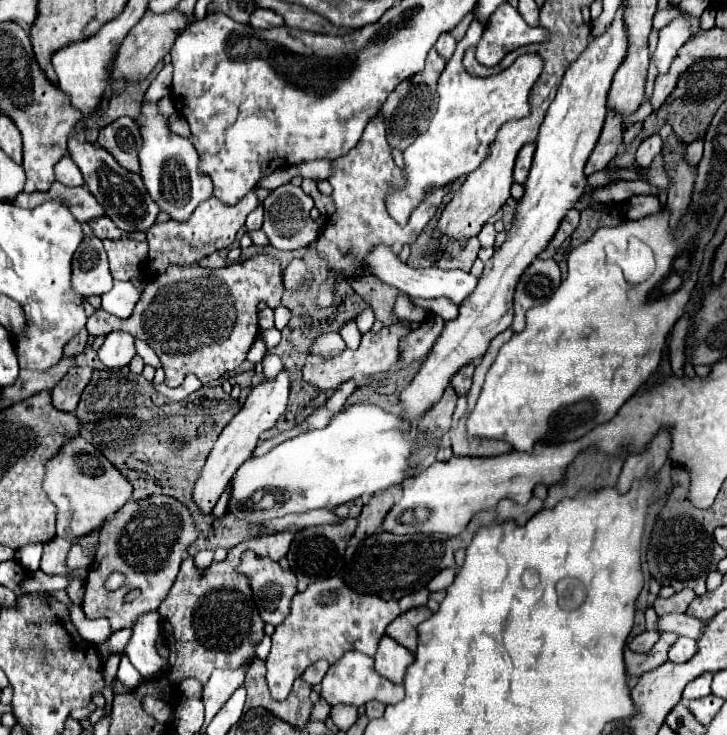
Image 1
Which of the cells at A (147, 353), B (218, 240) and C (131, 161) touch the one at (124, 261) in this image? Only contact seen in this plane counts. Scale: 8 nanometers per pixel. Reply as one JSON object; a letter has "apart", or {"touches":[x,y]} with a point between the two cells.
{"A":"apart","B":{"touches":[146,257]},"C":"apart"}

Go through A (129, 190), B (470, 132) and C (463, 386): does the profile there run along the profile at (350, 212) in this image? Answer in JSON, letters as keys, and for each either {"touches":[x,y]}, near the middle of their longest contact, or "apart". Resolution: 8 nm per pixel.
{"A":"apart","B":{"touches":[416,205]},"C":"apart"}

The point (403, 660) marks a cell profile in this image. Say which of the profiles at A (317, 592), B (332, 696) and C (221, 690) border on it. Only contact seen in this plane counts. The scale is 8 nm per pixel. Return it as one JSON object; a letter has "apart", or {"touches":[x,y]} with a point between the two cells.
{"A":{"touches":[377,644]},"B":{"touches":[382,675]},"C":"apart"}

